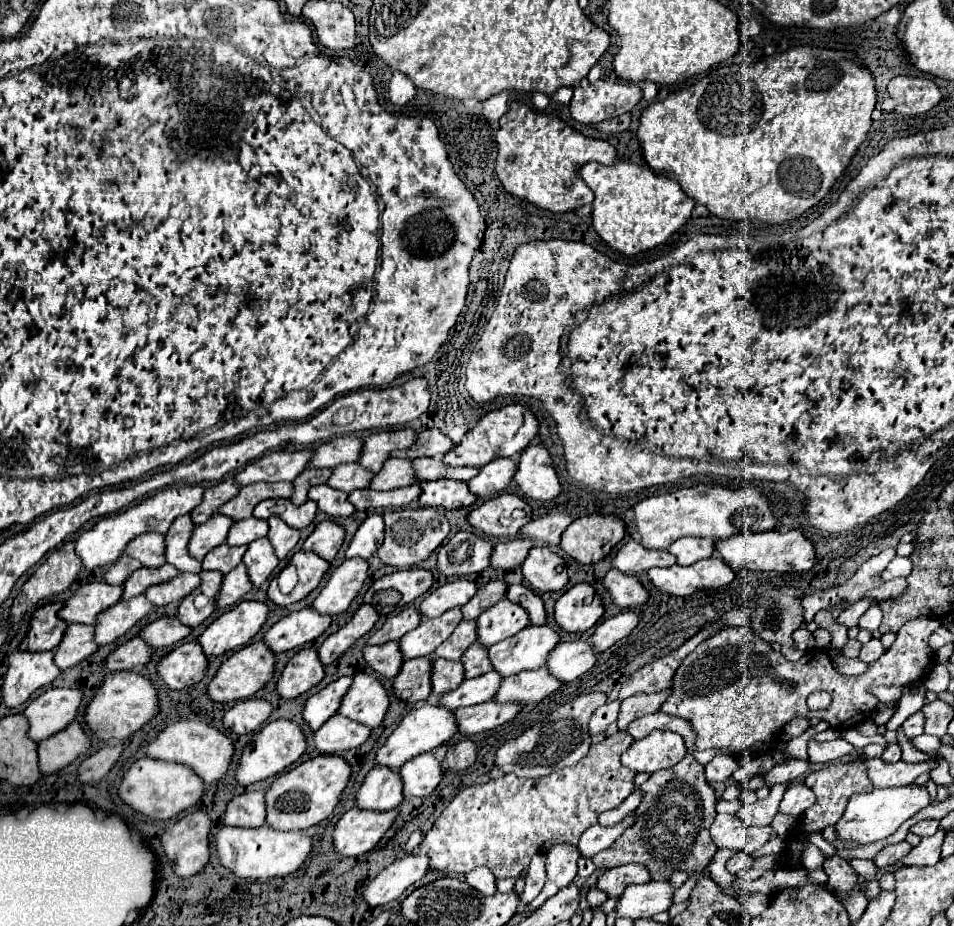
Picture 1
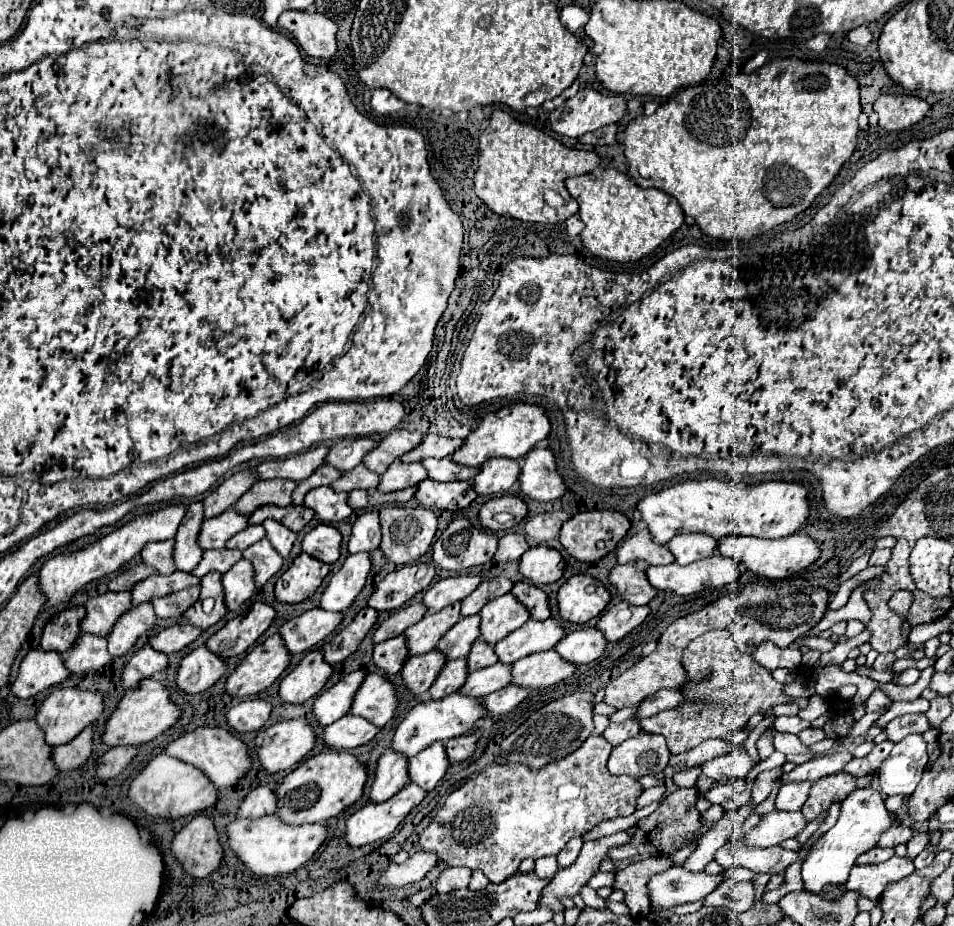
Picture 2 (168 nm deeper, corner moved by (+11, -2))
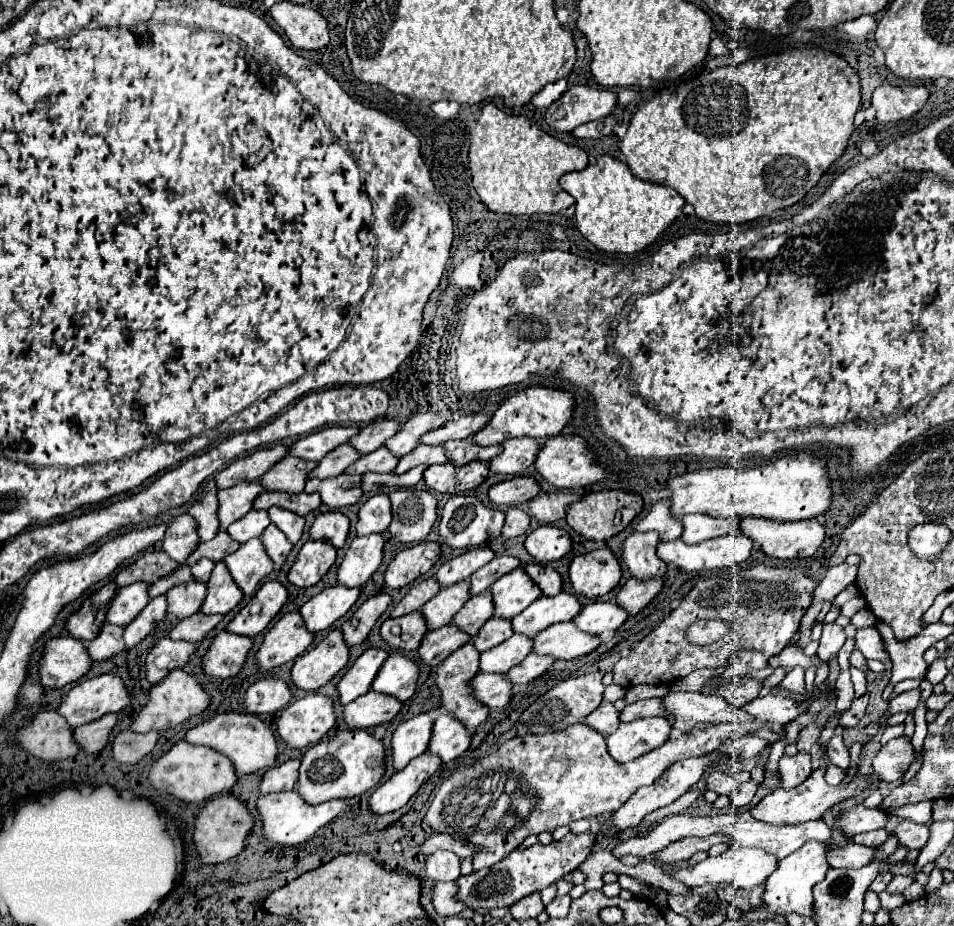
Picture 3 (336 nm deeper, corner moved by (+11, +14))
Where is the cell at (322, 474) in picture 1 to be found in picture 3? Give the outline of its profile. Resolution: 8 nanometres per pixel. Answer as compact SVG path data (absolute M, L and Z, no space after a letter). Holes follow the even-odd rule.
M342 444L342 448L336 448L336 452L330 452L328 456L324 456L324 460L320 460L318 468L312 472L312 476L316 478L332 478L332 476L340 476L346 472L346 468L356 462L360 458L360 452L350 446L350 444Z

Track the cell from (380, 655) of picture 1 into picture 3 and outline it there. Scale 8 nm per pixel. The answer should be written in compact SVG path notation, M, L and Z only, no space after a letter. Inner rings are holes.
M410 612L402 618L388 618L382 628L380 634L382 638L396 650L400 652L412 652L418 650L424 634L428 632L426 628L426 620L424 616L420 616L422 612Z

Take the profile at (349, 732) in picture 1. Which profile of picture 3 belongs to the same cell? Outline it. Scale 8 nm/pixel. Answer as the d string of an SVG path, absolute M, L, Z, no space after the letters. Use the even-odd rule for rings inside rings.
M370 690L352 704L344 706L344 720L350 728L372 728L392 720L402 706L404 704L398 698Z

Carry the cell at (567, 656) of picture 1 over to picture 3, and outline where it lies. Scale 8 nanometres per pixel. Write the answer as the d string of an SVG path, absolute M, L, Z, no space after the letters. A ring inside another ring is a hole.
M596 600L582 608L582 612L574 618L580 630L602 634L606 630L616 630L628 620L628 612L616 604L616 600Z

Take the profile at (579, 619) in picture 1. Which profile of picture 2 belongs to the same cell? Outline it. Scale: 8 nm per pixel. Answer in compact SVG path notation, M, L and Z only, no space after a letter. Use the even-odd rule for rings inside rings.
M586 574L572 576L558 590L560 616L572 624L586 624L588 620L596 618L608 602L610 594L606 592L606 588Z

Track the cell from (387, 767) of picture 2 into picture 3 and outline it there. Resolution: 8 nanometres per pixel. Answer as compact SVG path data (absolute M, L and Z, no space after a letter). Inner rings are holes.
M418 714L394 730L392 736L394 770L402 770L412 758L428 750L432 726L434 726L432 714Z

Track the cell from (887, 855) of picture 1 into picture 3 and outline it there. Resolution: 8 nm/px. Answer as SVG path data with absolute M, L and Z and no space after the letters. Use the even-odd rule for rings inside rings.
M872 830L872 832L862 832L862 834L856 834L852 840L856 844L862 844L862 846L870 846L870 848L878 848L880 844L884 844L888 838L888 832L886 830Z

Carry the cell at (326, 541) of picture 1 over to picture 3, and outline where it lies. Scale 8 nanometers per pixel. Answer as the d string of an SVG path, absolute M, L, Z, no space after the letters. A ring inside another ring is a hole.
M324 512L316 516L310 528L310 538L330 542L334 548L342 548L348 538L348 532L350 532L350 520L344 514Z

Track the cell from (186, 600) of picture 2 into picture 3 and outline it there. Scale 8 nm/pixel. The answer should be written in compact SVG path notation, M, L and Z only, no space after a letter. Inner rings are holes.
M192 582L192 584L180 584L168 592L168 612L174 614L178 620L188 618L196 612L200 612L200 606L206 598L206 584L204 582Z

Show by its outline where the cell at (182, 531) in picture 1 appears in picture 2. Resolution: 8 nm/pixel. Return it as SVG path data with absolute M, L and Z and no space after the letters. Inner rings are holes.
M192 502L188 506L184 520L180 522L180 528L174 536L174 550L172 550L172 560L176 564L176 570L192 572L202 558L202 550L196 544L196 532L200 532L202 516L204 516L202 502Z

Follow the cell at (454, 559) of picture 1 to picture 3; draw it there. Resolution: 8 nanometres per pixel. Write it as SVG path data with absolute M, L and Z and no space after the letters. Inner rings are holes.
M452 496L444 510L442 510L442 520L440 520L440 538L452 546L452 548L474 548L484 544L490 538L498 538L500 530L504 524L504 512L494 510L484 506L476 496Z

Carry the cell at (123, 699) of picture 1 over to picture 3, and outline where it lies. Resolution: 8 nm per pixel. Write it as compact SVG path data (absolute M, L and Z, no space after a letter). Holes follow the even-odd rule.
M180 668L172 670L170 676L166 676L160 684L156 684L150 690L148 704L134 718L132 730L144 734L144 732L150 732L150 730L168 730L168 728L174 728L174 726L182 724L184 720L188 720L190 716L202 714L208 708L208 704L210 704L210 696L208 696L208 692L200 686L200 682L194 676L186 674Z

